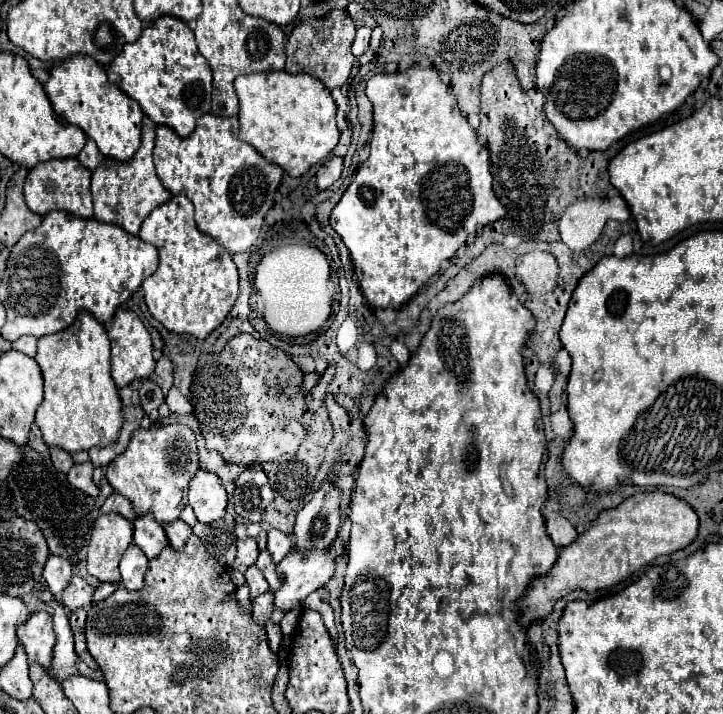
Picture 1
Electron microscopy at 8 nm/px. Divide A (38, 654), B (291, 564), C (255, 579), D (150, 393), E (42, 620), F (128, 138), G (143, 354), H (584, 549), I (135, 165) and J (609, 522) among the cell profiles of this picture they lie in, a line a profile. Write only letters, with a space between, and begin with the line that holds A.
A E
B
C
D
F
G
H J
I

